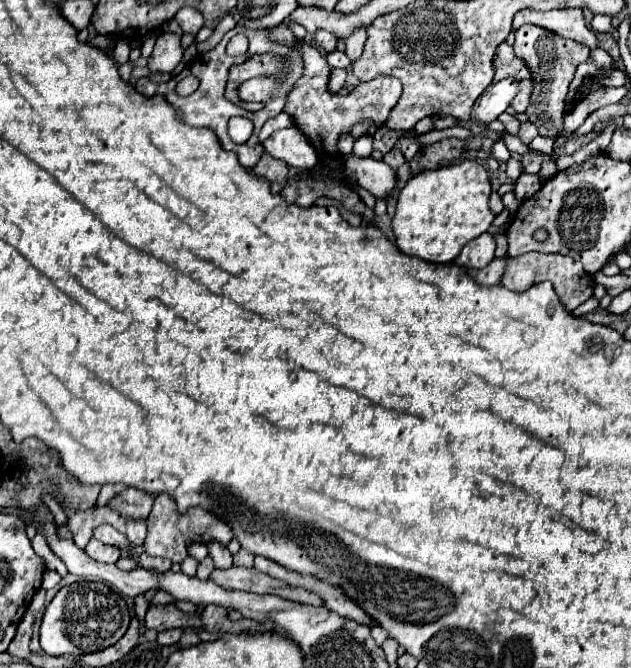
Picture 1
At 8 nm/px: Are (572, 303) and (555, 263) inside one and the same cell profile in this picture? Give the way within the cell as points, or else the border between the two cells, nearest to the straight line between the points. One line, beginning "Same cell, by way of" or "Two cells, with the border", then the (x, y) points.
Same cell, by way of (567, 283)

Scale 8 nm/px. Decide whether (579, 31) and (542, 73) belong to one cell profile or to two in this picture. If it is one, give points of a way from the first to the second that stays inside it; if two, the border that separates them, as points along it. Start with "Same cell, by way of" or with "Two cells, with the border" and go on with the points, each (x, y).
Two cells, with the border (515, 31), (527, 24), (537, 25), (541, 26), (542, 29), (552, 30), (552, 33), (558, 34), (560, 37), (584, 44), (591, 49)

